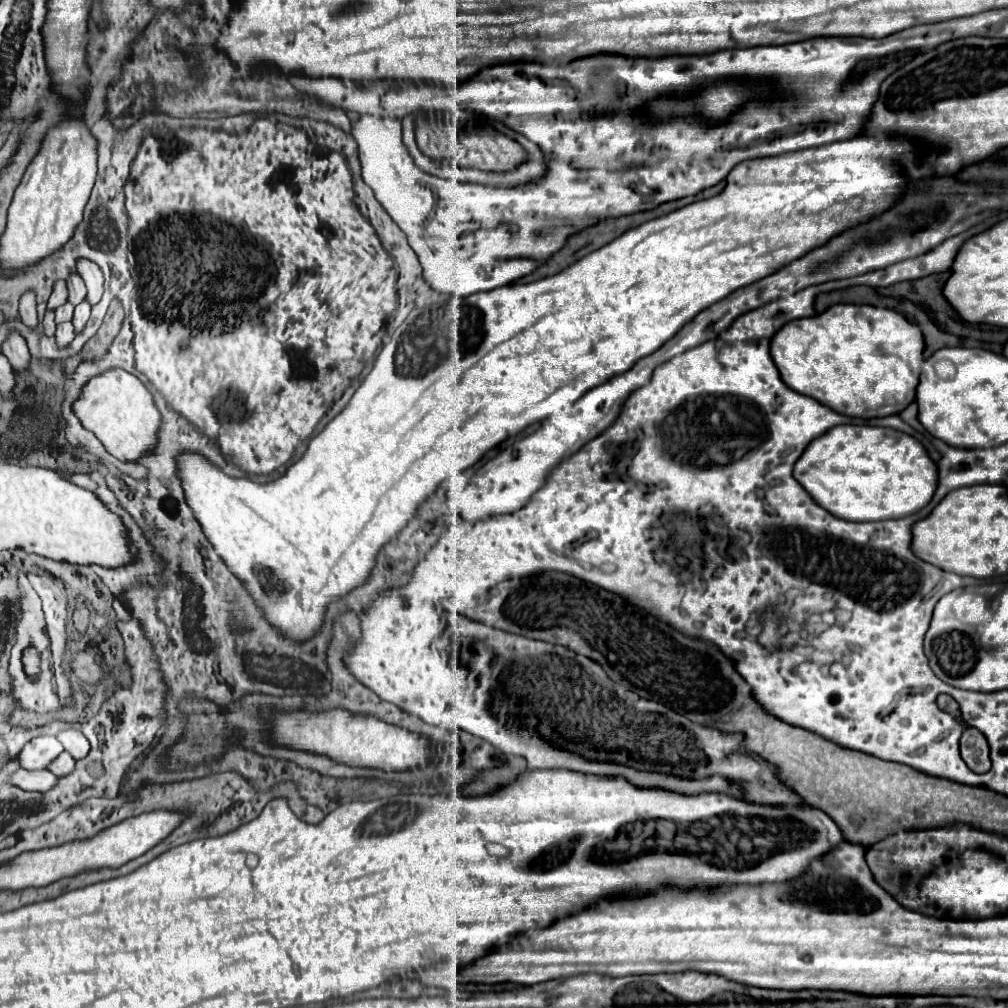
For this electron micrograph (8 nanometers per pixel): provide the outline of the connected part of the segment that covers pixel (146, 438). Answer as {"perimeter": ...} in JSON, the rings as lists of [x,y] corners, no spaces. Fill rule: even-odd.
{"perimeter":[[[108,369],[92,377],[82,387],[80,397],[72,403],[72,411],[82,427],[92,431],[106,451],[120,461],[136,461],[156,445],[160,413],[142,381],[124,369]]]}

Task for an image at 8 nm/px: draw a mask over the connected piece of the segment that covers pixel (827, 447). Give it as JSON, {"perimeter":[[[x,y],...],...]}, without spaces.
{"perimeter":[[[838,425],[812,441],[794,467],[794,477],[832,515],[846,521],[882,521],[900,519],[924,509],[936,493],[936,463],[920,441],[908,433],[890,427],[870,425]]]}

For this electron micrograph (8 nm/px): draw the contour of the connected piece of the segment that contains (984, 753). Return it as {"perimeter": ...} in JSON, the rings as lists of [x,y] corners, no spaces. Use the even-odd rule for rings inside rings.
{"perimeter":[[[966,727],[960,737],[960,753],[964,763],[976,771],[984,773],[990,769],[990,757],[988,757],[988,741],[986,737],[972,727]]]}

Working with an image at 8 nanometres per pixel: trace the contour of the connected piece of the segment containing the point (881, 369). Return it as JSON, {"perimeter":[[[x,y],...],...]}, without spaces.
{"perimeter":[[[840,303],[820,315],[786,323],[772,337],[770,353],[782,381],[794,391],[816,397],[816,401],[834,409],[836,413],[874,419],[898,415],[916,399],[916,385],[920,381],[920,369],[924,363],[924,335],[916,323],[910,323],[904,315],[892,309]]]}

